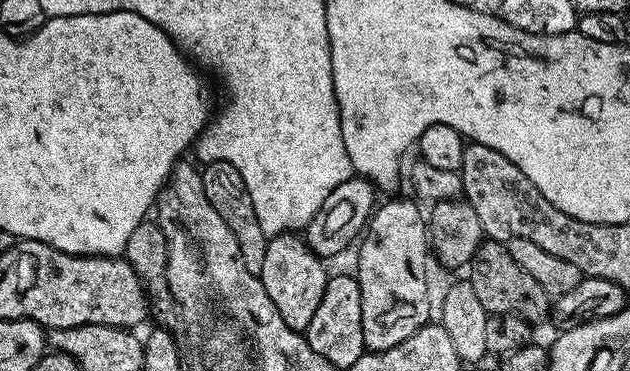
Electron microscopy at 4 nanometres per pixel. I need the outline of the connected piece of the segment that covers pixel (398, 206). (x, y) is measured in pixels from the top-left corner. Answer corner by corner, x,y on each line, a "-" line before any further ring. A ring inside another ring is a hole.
411,198
409,199
410,200
392,199
389,203
381,202
376,210
372,212
372,218
369,219
367,228
358,243
360,252
356,255
354,274
356,280
360,282
360,292
362,293
362,337
364,338
364,346
369,352
392,349
400,342
406,341
408,337
422,329
424,324
429,322
430,316
428,316
428,314
430,314
431,311
433,314
434,311
434,299
432,303
431,297
428,296
428,259
430,261
429,224
426,222
425,212
420,212
419,209
415,207
417,204
413,202

